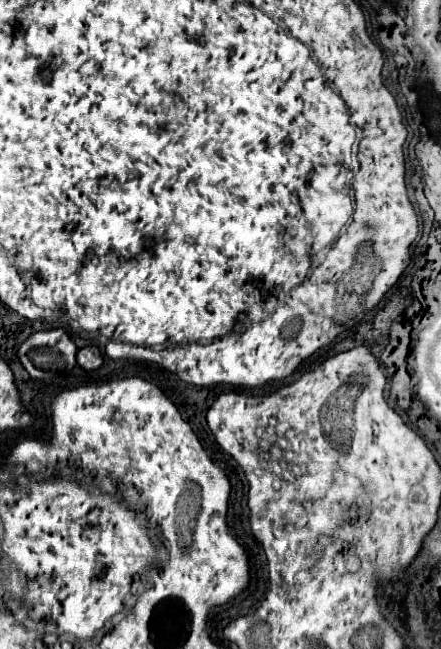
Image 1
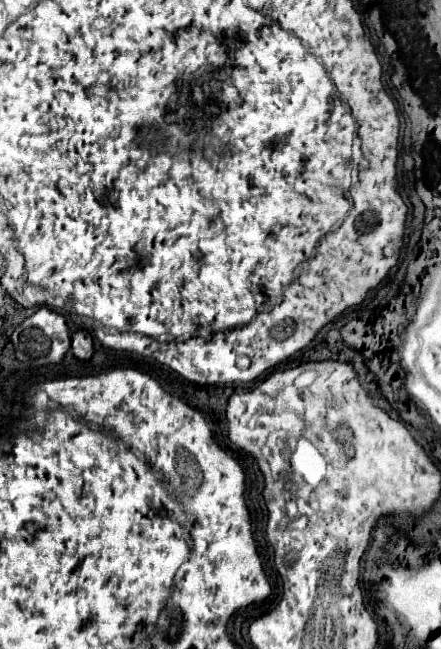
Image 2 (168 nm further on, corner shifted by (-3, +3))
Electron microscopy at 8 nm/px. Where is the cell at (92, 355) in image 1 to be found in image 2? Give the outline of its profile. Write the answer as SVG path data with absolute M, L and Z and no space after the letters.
M78 330L70 336L70 342L72 342L72 352L76 358L80 360L90 360L94 348L92 348L92 336L86 332L86 330Z

